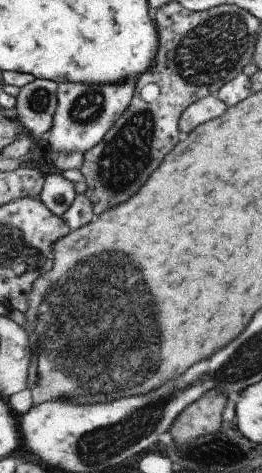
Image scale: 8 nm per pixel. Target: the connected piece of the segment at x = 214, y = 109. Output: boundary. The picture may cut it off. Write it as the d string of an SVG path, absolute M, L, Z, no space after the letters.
M217 95L201 98L184 111L179 122L180 130L187 136L201 124L222 116L228 109L229 106Z

